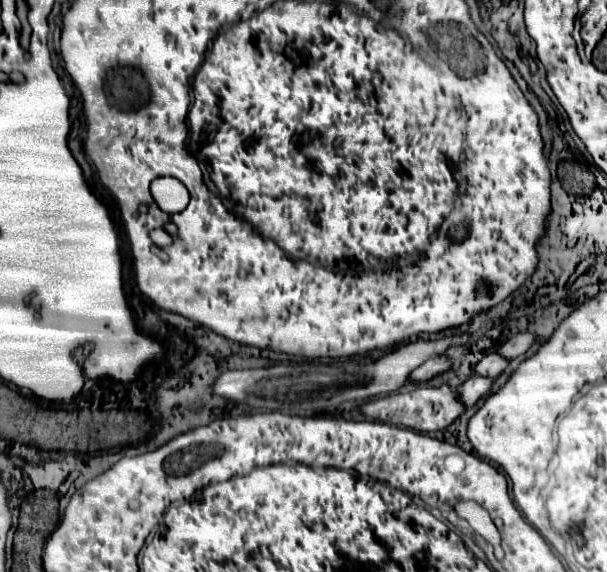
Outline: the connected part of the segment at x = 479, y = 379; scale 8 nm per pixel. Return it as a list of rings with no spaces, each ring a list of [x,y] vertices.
[[[471,376],[463,386],[461,386],[461,400],[467,406],[473,406],[479,398],[483,398],[491,390],[493,380],[485,376]]]

